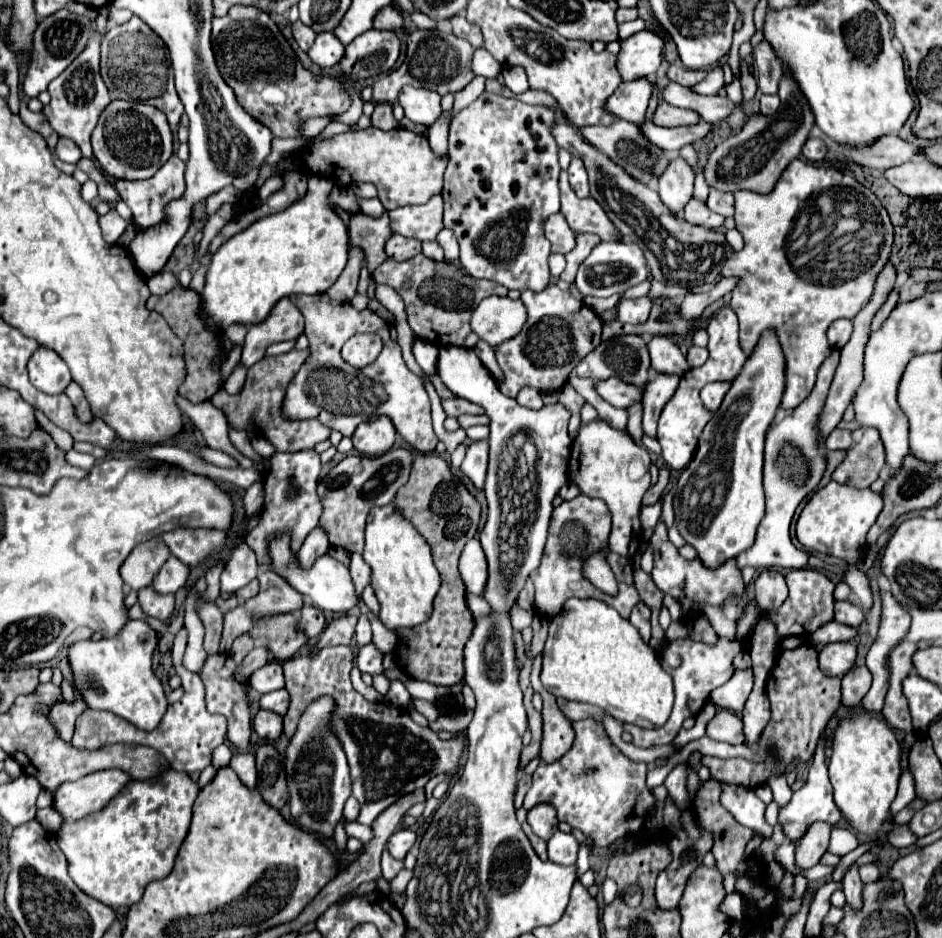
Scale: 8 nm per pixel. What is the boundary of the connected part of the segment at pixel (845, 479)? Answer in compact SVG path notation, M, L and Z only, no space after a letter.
M867 428L861 442L847 450L843 462L835 468L831 478L839 484L869 488L871 482L879 478L881 468L885 466L885 450L875 428Z

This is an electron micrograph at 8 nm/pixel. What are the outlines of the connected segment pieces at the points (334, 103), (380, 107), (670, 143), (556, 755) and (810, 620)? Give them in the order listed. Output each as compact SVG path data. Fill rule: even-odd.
M235 6L229 10L229 14L213 18L211 40L221 76L233 88L239 104L277 138L295 138L303 120L335 116L351 106L351 96L345 92L343 82L339 78L317 76L305 70L277 24L269 18L269 14L255 6ZM249 74L253 76L255 84L251 84ZM267 88L277 88L283 92L283 98L279 98L275 104L265 102L263 90Z
M377 104L377 110L373 112L371 118L373 118L373 122L371 122L373 128L391 130L391 128L397 128L397 126L399 126L399 122L395 120L395 116L393 116L389 104Z
M699 122L693 126L677 126L677 128L663 128L663 126L655 126L655 124L641 126L647 140L657 144L665 152L681 150L687 144L695 144L695 142L703 140L705 136L709 136L713 132L713 128L715 128L715 124L711 124L711 122Z
M541 656L535 658L533 662L533 672L531 672L531 684L533 690L537 690L543 698L543 742L541 742L541 758L543 762L555 762L563 758L575 740L573 736L573 724L563 716L563 712L557 708L555 698L543 690L539 682L539 672L541 672Z
M801 568L801 570L787 572L785 580L789 590L787 600L779 608L765 612L765 618L775 624L779 638L803 636L803 634L809 636L811 632L821 628L823 624L833 620L833 606L835 606L833 590L835 590L835 584L825 574L821 574L813 568Z

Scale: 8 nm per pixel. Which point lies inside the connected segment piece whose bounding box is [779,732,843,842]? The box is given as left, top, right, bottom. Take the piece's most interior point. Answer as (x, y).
(814, 801)

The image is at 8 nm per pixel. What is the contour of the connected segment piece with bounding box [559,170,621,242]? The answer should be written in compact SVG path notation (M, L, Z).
M561 170L559 178L559 188L561 188L561 214L567 218L569 226L581 234L581 232L591 232L601 236L601 240L609 242L621 242L621 234L611 224L607 212L601 208L595 198L577 198L577 194L571 190L567 172Z

